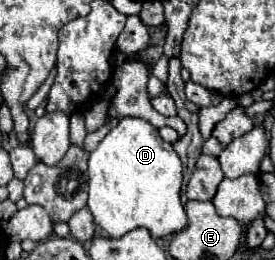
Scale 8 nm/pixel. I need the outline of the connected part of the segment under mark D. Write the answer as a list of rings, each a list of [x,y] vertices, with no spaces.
[[[123,117],[97,145],[97,149],[89,157],[89,201],[87,207],[93,213],[95,223],[109,235],[109,237],[121,237],[129,233],[131,229],[145,227],[151,231],[151,235],[165,237],[175,231],[185,229],[187,215],[179,199],[181,191],[181,161],[173,149],[171,143],[165,143],[159,137],[159,131],[145,119],[139,117]]]

